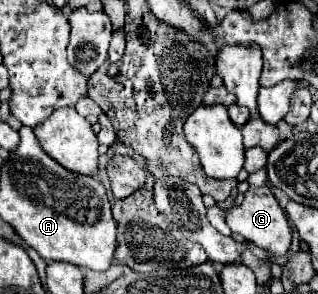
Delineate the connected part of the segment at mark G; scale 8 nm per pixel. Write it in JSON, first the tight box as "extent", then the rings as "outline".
{"extent":[226,186,292,256],"outline":[[[268,186],[262,188],[248,188],[248,192],[244,194],[244,202],[240,206],[234,206],[228,210],[226,222],[230,226],[232,232],[244,236],[246,240],[254,242],[256,246],[264,248],[266,252],[270,252],[272,256],[284,256],[290,250],[292,244],[292,226],[288,222],[286,212],[280,208],[280,204],[276,202],[276,198],[272,196]]]}

